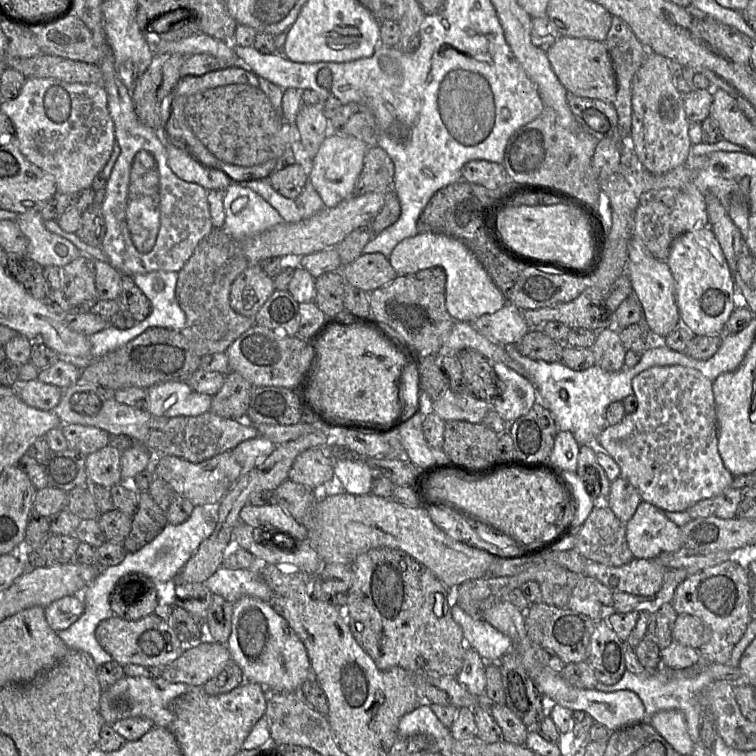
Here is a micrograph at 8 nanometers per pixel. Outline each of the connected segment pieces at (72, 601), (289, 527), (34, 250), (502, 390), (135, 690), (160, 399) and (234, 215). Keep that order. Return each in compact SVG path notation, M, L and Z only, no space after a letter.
M81 595L63 597L45 608L45 618L52 630L56 632L69 628L85 610Z
M275 502L262 506L245 505L240 514L240 522L255 529L262 529L269 539L274 534L281 538L298 538L299 541L308 541L308 531L304 525L296 521L291 514Z
M40 212L18 214L15 222L27 238L26 255L44 267L63 268L82 254L69 240L49 231Z
M492 363L499 393L491 403L505 422L512 422L528 413L539 399L537 390L528 377L524 377L503 363Z
M125 675L108 689L103 689L99 701L100 713L106 724L113 724L130 717L145 717L150 719L154 726L169 727L174 721L172 701L189 689L190 686L184 683L169 682L163 677L145 678Z
M168 381L147 389L146 411L155 416L198 416L210 411L212 396L193 390L187 381Z
M233 182L224 193L224 230L234 239L258 234L284 220L259 194L241 183Z

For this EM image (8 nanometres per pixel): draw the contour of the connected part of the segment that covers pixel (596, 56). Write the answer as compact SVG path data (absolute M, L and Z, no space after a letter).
M559 36L546 52L550 65L567 92L612 103L616 96L616 76L603 42Z

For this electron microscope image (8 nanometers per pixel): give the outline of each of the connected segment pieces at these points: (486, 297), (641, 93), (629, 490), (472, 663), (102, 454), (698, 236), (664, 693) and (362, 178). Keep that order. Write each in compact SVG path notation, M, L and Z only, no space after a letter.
M418 233L399 242L388 260L397 276L425 270L442 271L446 277L446 309L456 321L472 323L484 314L499 311L508 303L505 295L495 285L475 255L456 238L444 234Z
M648 52L631 83L632 138L635 154L641 165L653 174L664 174L681 165L690 157L688 120L683 95L676 89L668 59Z
M619 477L611 482L607 506L623 523L627 523L642 502L638 490L626 479Z
M468 648L463 658L457 681L471 694L483 697L486 689L487 662L472 648Z
M110 445L88 454L86 458L88 480L106 488L122 482L121 456L122 452Z
M710 226L686 232L673 242L666 262L675 280L681 322L695 335L724 333L731 313L738 306L734 275Z
M626 670L618 683L614 685L604 685L599 682L596 686L596 690L606 693L630 690L636 693L644 704L646 719L651 718L655 713L663 710L681 711L685 717L688 732L698 746L700 742L703 706L708 708L708 700L703 696L701 697L699 691L703 686L708 686L714 681L708 675L699 674L700 672L696 671L693 676L688 678L676 678L671 674L664 673L638 676Z
M369 146L363 169L356 181L353 196L371 192L387 192L392 189L394 164L388 153L380 146Z

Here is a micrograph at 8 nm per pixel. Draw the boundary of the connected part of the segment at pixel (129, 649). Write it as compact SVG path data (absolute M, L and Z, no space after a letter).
M154 613L136 621L112 616L98 624L95 636L101 647L120 665L166 666L178 659L186 648L169 622Z

